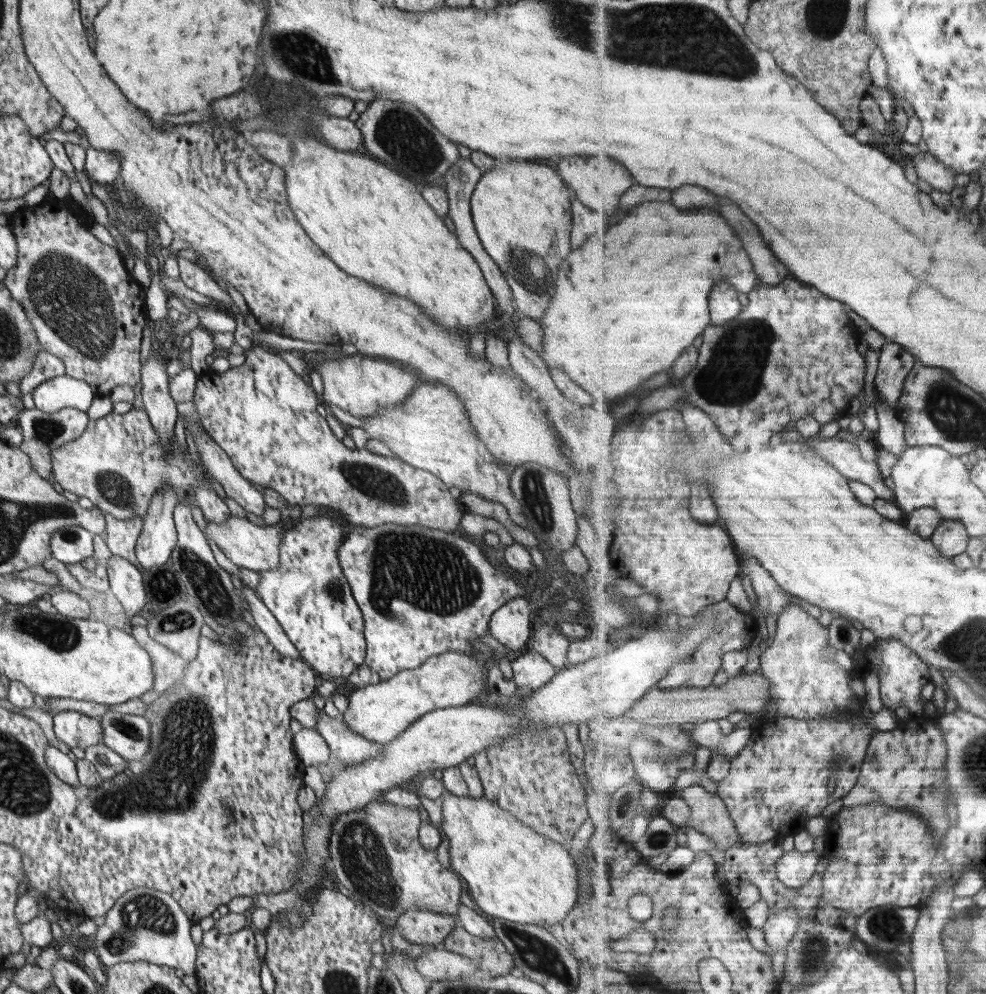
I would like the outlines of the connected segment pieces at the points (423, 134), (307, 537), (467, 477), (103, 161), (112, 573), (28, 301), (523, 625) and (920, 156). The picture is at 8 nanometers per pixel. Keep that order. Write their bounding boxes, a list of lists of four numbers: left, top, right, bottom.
[[355,98,461,185],[256,514,367,682],[360,382,531,529],[85,147,121,183],[105,554,146,620],[2,194,148,397],[489,596,533,650],[912,151,960,193]]

